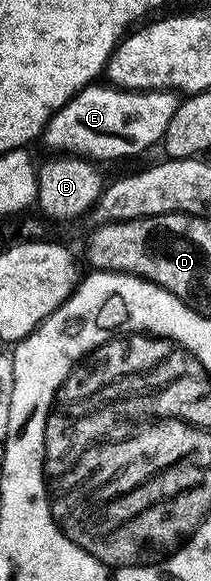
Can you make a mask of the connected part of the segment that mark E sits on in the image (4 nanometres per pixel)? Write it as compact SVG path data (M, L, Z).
M92 83L85 86L72 101L65 103L65 107L61 107L52 115L43 129L41 141L51 148L52 154L86 157L96 163L135 157L154 145L156 148L162 142L165 127L169 127L169 119L173 119L173 111L177 111L179 102L180 98L170 91L116 89L110 83Z

